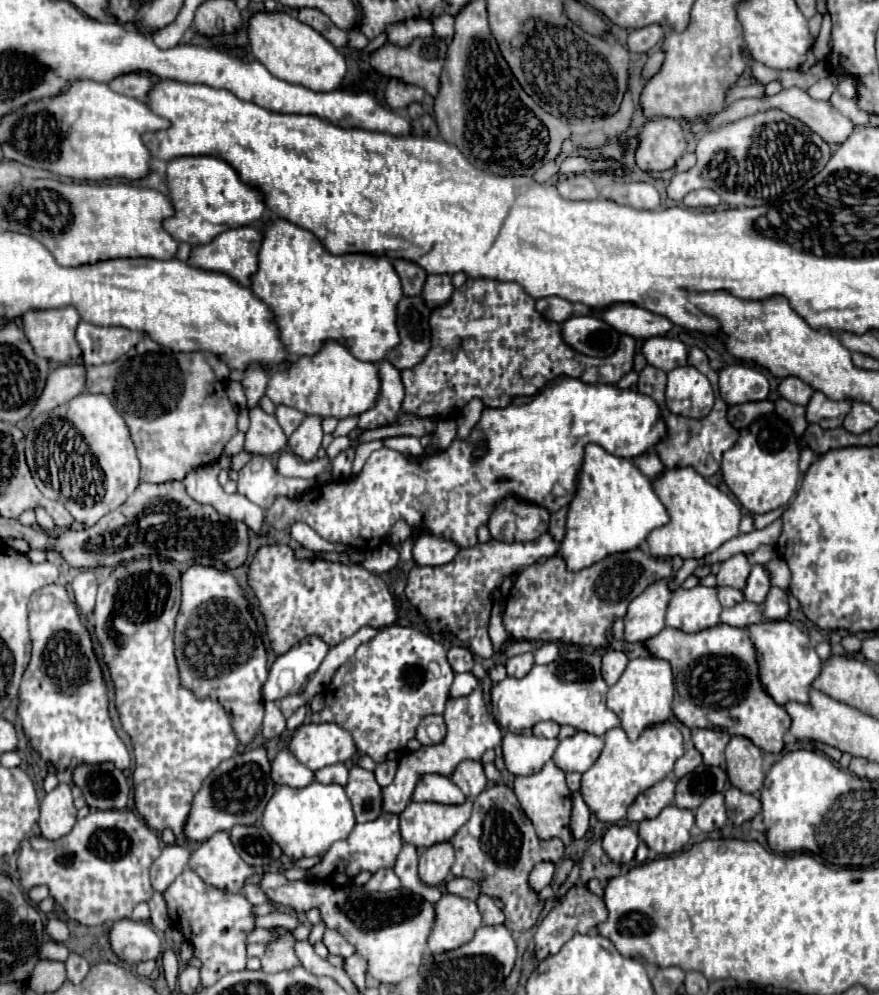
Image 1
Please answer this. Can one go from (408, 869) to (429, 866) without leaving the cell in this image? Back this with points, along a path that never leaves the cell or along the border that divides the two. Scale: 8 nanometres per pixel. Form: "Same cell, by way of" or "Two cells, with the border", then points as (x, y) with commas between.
Two cells, with the border (420, 852), (418, 872), (420, 878), (422, 879), (422, 882), (431, 887), (442, 887)

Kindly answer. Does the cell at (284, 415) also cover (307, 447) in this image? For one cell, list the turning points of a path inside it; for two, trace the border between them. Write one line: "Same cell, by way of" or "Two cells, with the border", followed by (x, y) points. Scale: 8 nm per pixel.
Two cells, with the border (287, 437), (290, 437), (296, 431), (296, 428), (299, 427), (299, 425), (304, 421), (304, 418), (307, 415)

